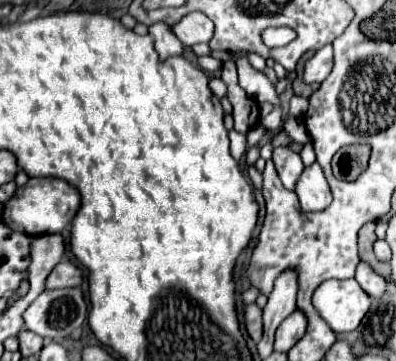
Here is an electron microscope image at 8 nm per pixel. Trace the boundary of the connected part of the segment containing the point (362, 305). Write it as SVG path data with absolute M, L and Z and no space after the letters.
M326 280L316 288L312 304L334 334L344 334L358 328L370 308L370 296L356 280Z

